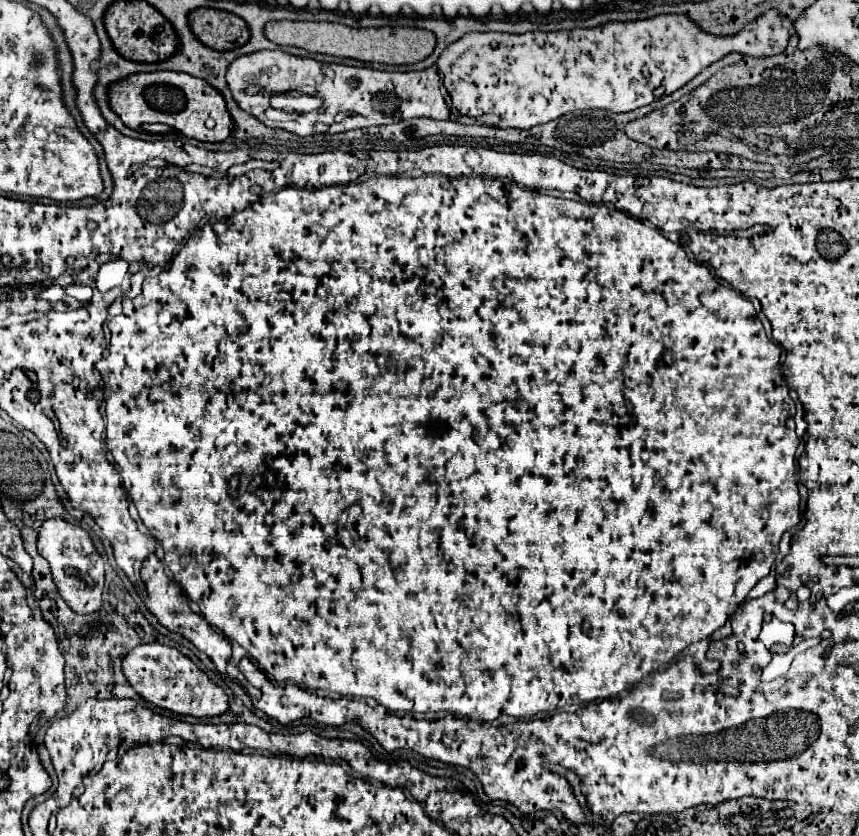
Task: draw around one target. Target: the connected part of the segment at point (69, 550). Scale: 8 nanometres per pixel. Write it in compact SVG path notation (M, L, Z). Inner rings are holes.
M49 519L41 525L37 551L43 559L47 559L55 575L55 585L59 589L59 595L75 613L87 615L99 611L103 583L105 583L105 567L103 567L105 563L95 551L93 541L85 529L81 529L79 525L71 525L63 519ZM67 569L73 569L77 573L67 573Z

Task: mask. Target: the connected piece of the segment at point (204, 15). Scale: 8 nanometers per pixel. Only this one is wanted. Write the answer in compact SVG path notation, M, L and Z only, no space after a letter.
M193 9L187 23L203 45L217 51L235 49L249 39L249 29L243 19L221 9Z

